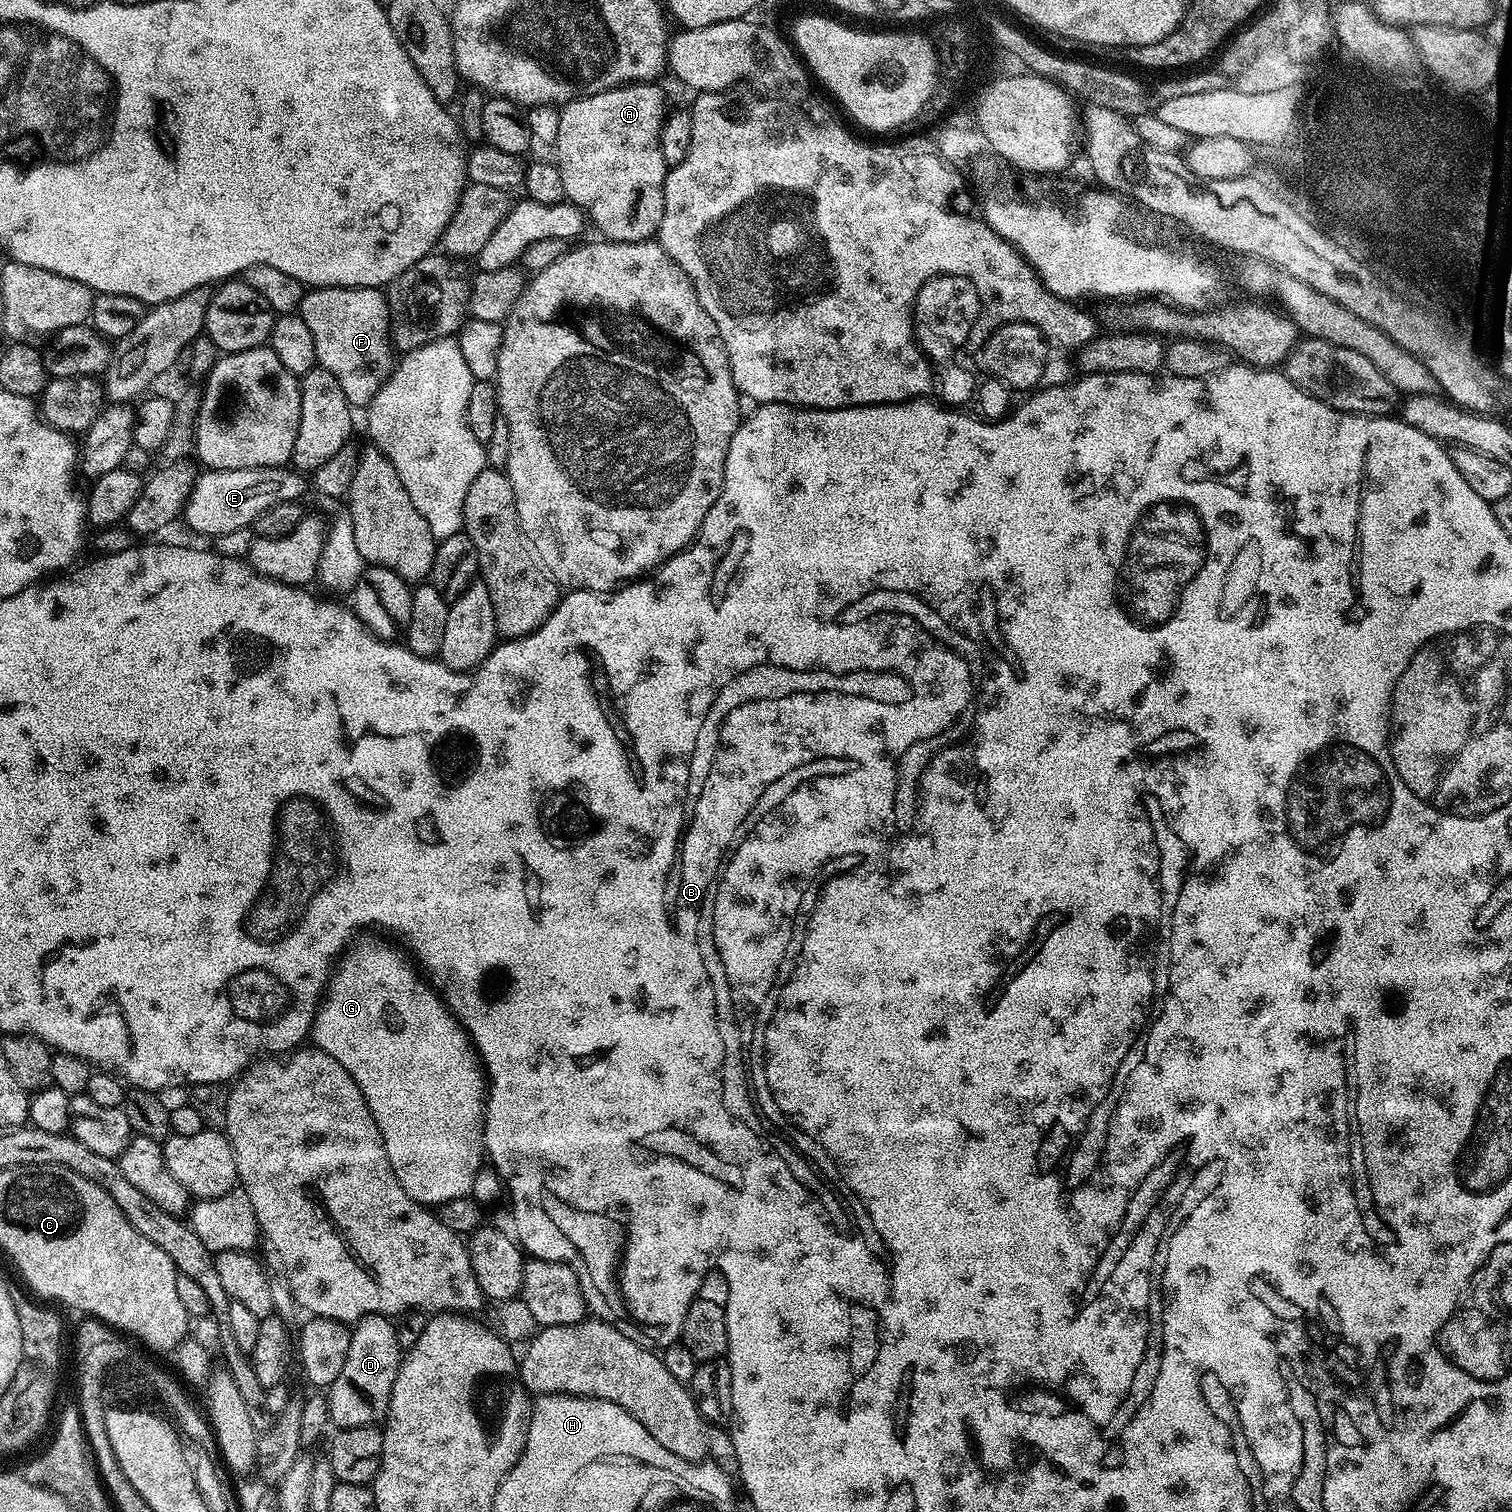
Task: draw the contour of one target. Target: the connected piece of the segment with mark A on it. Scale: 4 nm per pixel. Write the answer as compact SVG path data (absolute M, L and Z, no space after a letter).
M659 83L623 84L602 94L571 100L559 109L558 138L554 163L562 174L562 190L567 203L586 213L587 219L600 231L599 235L613 242L651 240L660 231L664 209L664 178L668 165L662 158L660 131L664 126L664 92Z

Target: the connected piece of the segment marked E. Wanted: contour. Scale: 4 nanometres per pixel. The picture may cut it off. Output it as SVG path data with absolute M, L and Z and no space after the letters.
M291 467L282 468L239 468L238 470L204 470L196 477L196 484L182 513L183 523L188 523L196 532L215 538L222 534L230 534L230 530L242 530L251 526L270 506L278 506L280 502L300 500L303 497L305 477Z

